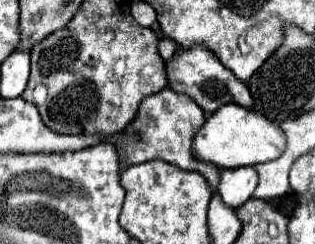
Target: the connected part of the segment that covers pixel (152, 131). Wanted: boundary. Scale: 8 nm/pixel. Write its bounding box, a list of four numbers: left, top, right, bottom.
[119,87,219,189]

